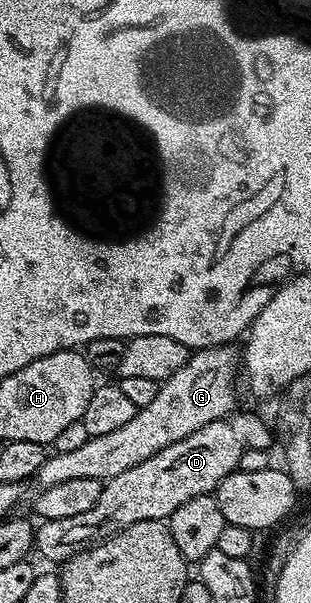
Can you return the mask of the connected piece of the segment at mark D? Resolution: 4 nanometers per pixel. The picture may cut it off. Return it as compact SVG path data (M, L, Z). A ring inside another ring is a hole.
M226 414L199 432L191 432L183 440L155 452L151 460L119 472L119 476L108 479L95 500L95 508L83 512L83 516L71 516L67 520L42 521L35 530L35 550L49 562L63 564L77 555L78 548L88 548L120 530L126 530L139 520L168 520L175 508L195 500L195 496L213 494L217 485L232 470L240 467L243 452L248 450L269 450L275 442L270 423L265 423L257 414Z

